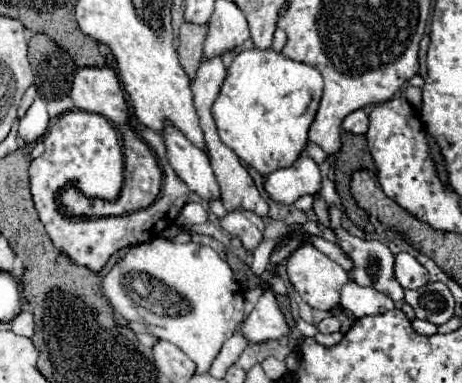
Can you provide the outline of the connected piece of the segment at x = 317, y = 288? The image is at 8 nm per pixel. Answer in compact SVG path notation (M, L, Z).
M308 239L302 241L290 253L290 257L286 259L286 271L288 271L290 283L296 287L302 301L306 301L310 307L320 309L320 311L330 311L332 307L340 305L340 289L342 285L346 285L346 281L350 281L348 273L338 263L334 263L324 253L320 253Z

